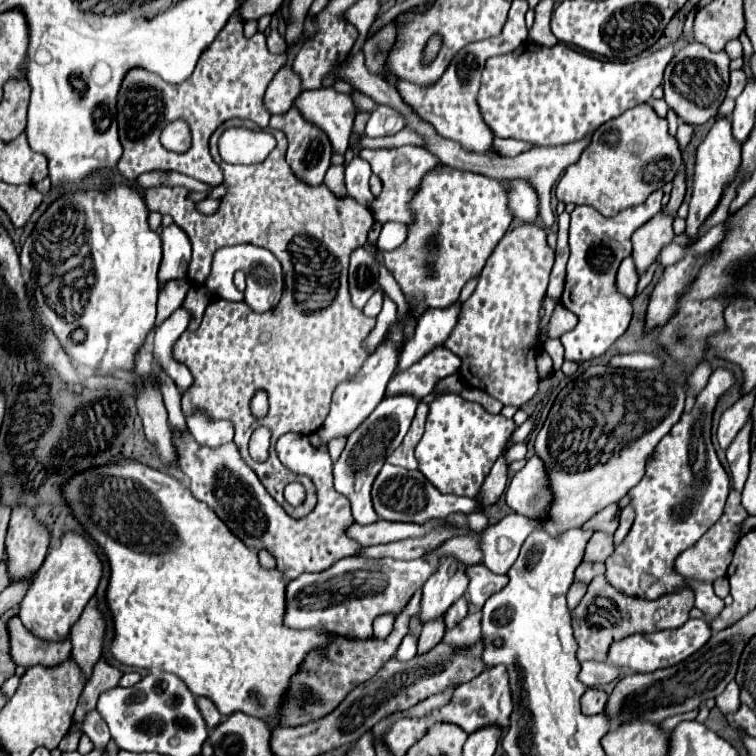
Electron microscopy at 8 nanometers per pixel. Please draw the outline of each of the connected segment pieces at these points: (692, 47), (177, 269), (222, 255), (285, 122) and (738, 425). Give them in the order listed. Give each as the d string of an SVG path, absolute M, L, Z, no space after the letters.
M689 42L683 46L671 64L667 64L667 72L663 78L665 102L669 108L677 112L677 116L687 124L705 124L709 118L717 114L729 84L729 56L725 52L711 52L707 46L699 42Z
M169 224L161 232L163 242L163 260L159 268L159 282L187 278L187 268L191 260L191 242L189 236L177 226Z
M243 244L243 246L225 246L219 248L213 256L211 266L239 266L247 274L247 288L245 288L245 302L255 310L255 312L267 312L275 308L281 300L283 292L283 274L281 274L281 264L279 260L265 248L253 246L253 244Z
M291 108L289 112L285 114L277 114L277 116L271 116L271 122L269 122L271 128L277 128L277 130L283 130L287 140L289 140L289 150L287 150L287 164L291 166L293 174L303 180L305 184L309 186L319 186L323 182L323 176L329 168L329 160L331 160L331 154L333 154L333 148L331 148L331 142L327 138L327 134L323 130L319 130L317 126L309 124L307 120L303 120L303 116Z
M743 398L725 410L725 414L721 416L721 422L719 422L719 444L723 450L727 450L731 446L731 442L735 440L735 436L739 434L743 424L747 424L749 412L751 412L751 406Z

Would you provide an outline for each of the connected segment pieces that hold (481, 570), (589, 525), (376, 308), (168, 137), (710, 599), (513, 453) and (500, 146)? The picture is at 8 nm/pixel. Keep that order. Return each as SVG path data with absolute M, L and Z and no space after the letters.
M483 564L467 566L467 578L469 578L469 588L467 588L467 600L481 608L489 596L499 592L501 588L507 586L509 576L507 574L495 574Z
M611 504L611 506L603 508L599 514L595 514L591 520L587 520L583 524L583 530L607 532L611 536L617 530L617 524L619 524L619 512L617 512L617 506Z
M377 290L377 292L369 298L369 302L365 304L363 314L365 314L365 316L375 318L375 316L381 312L381 304L383 304L383 290Z
M175 120L171 122L163 134L161 134L161 144L173 152L185 152L191 144L191 136L189 136L189 126L183 120Z
M693 582L695 588L695 606L705 614L705 620L711 622L725 608L723 600L713 592L711 582Z
M521 442L521 444L513 444L513 446L509 448L509 452L507 452L507 466L511 466L511 462L515 462L515 460L523 460L525 454L527 454L527 446L525 446L525 442Z
M495 138L493 146L497 148L497 152L501 156L517 156L517 154L533 148L533 144L527 144L523 140L507 140L507 138Z

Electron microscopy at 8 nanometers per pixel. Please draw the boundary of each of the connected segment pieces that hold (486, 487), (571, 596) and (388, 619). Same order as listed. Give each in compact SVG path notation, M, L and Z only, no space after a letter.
M501 456L493 464L493 468L491 468L491 472L489 472L489 476L487 476L481 492L479 492L479 498L481 498L483 506L491 506L491 504L495 504L499 500L499 496L503 494L503 490L507 486L507 478L509 478L507 466L505 466L505 460Z
M573 582L571 585L571 588L569 589L566 599L567 599L567 605L570 610L573 610L576 608L576 606L579 604L583 596L585 595L587 590L587 586L581 582Z
M379 616L375 622L373 622L373 628L375 628L375 638L385 638L391 628L393 628L393 620L395 616Z

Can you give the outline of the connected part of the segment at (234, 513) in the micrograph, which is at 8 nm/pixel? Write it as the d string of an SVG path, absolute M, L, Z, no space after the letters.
M291 432L277 440L277 456L281 458L281 464L291 472L311 478L317 488L317 506L305 518L291 518L275 498L267 494L255 472L241 460L233 442L209 448L197 444L187 434L181 434L175 438L175 446L179 466L189 476L191 494L205 502L227 524L227 528L245 542L245 546L255 552L261 548L269 550L277 560L277 570L281 570L287 580L293 580L303 572L321 572L337 560L361 550L361 546L345 534L345 528L353 524L351 502L333 488L331 458L325 450L317 450L305 434Z

